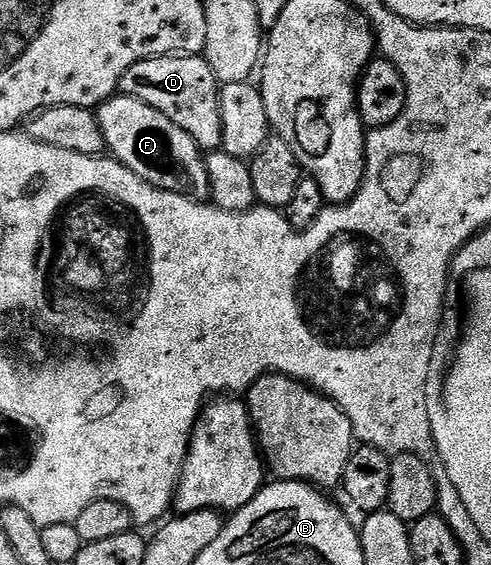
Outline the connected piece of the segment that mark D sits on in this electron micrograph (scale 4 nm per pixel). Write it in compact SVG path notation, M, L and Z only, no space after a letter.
M172 55L150 57L148 61L129 67L123 76L122 92L129 97L149 103L153 111L161 111L165 119L173 119L185 135L189 135L204 151L219 151L223 147L223 124L221 123L221 83L213 75L203 55Z

